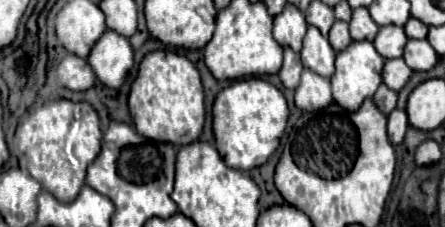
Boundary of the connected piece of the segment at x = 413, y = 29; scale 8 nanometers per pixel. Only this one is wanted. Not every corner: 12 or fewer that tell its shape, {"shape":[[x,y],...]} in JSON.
{"shape":[[410,18],[404,26],[408,38],[426,38],[428,26]]}

